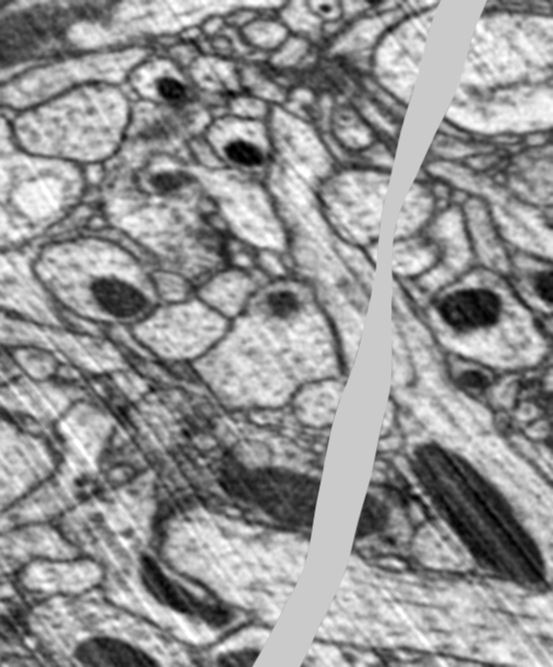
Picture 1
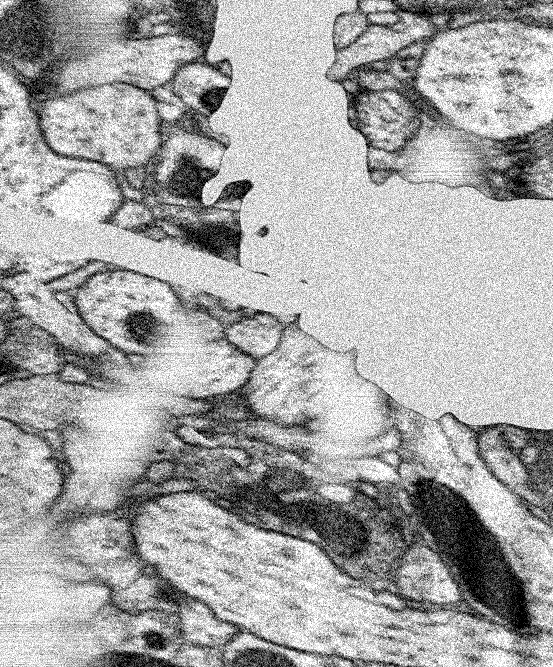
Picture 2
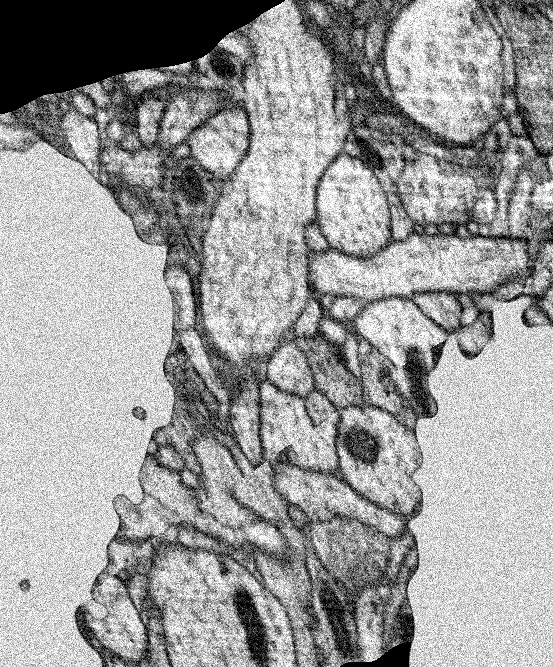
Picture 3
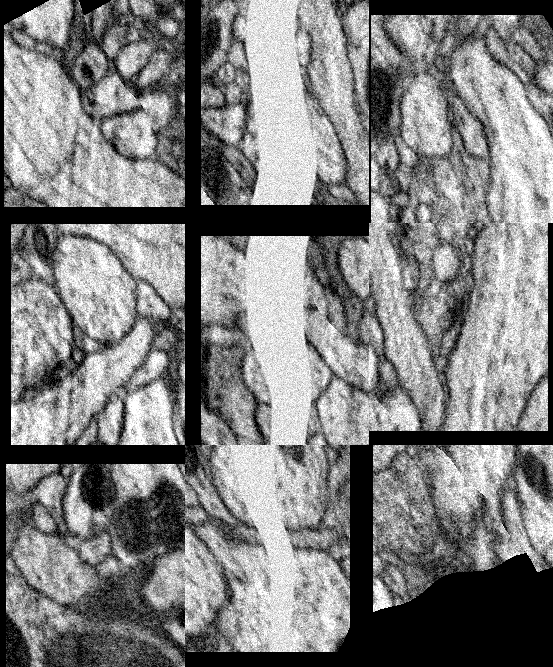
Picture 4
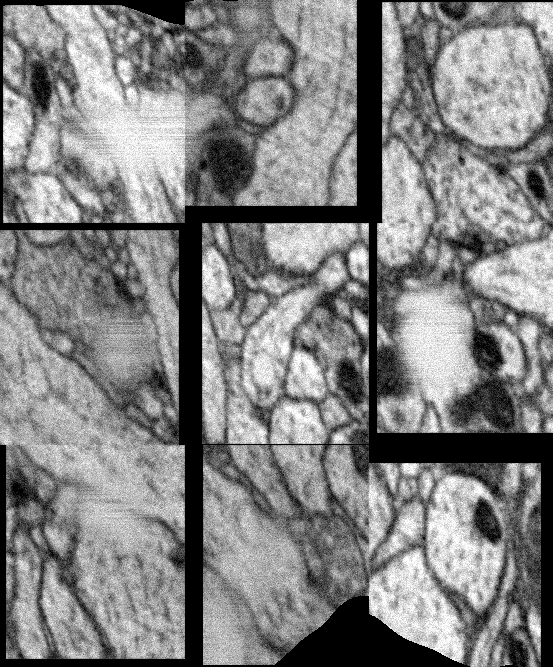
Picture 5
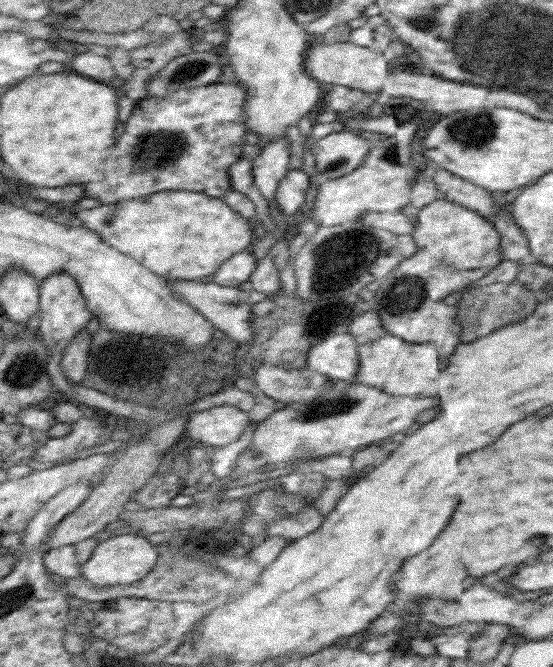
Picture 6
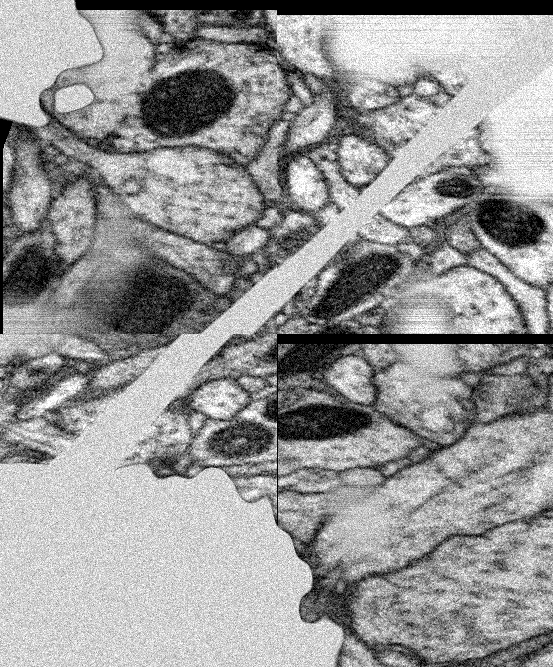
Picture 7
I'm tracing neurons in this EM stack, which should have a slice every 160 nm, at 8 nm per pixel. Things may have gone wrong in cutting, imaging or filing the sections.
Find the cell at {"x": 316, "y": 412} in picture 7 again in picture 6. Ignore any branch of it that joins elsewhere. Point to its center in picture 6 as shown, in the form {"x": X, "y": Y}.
{"x": 336, "y": 423}

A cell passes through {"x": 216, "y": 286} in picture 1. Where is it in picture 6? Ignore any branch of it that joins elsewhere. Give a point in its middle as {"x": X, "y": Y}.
{"x": 336, "y": 356}

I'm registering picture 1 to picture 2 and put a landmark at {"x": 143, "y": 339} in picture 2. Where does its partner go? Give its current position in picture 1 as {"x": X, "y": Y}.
{"x": 108, "y": 303}

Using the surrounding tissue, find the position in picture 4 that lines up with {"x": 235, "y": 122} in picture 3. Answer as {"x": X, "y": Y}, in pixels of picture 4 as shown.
{"x": 115, "y": 130}

